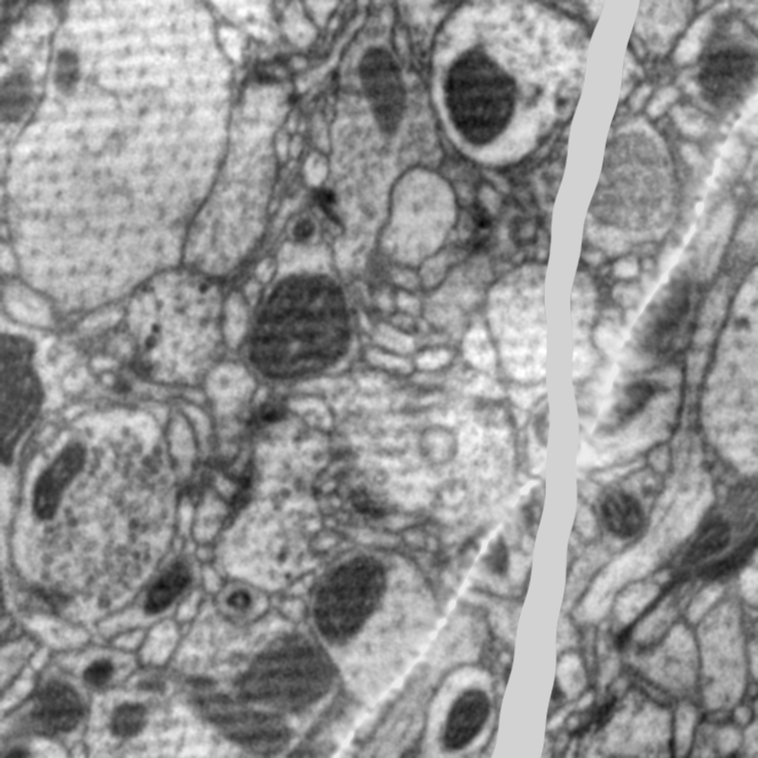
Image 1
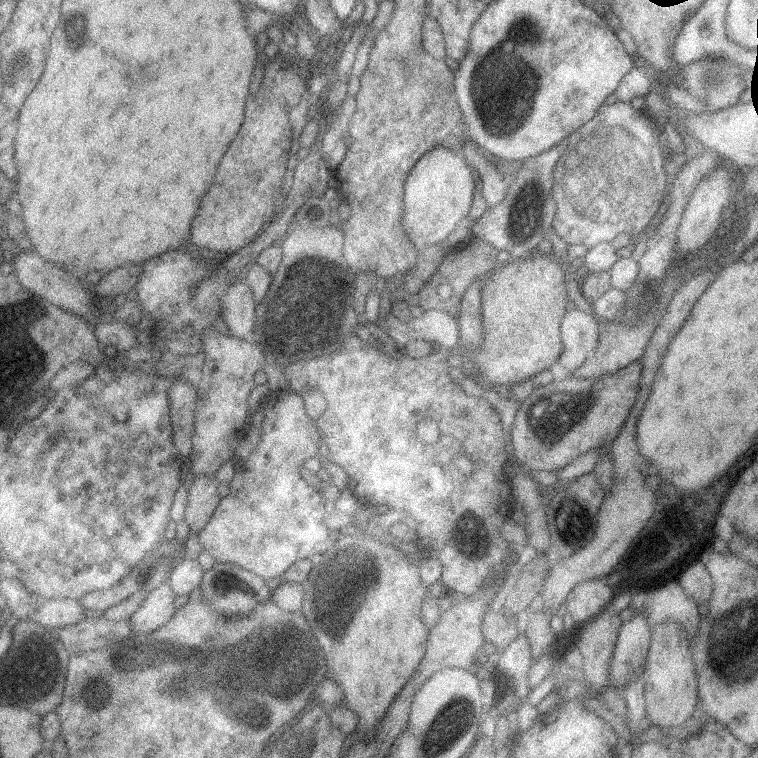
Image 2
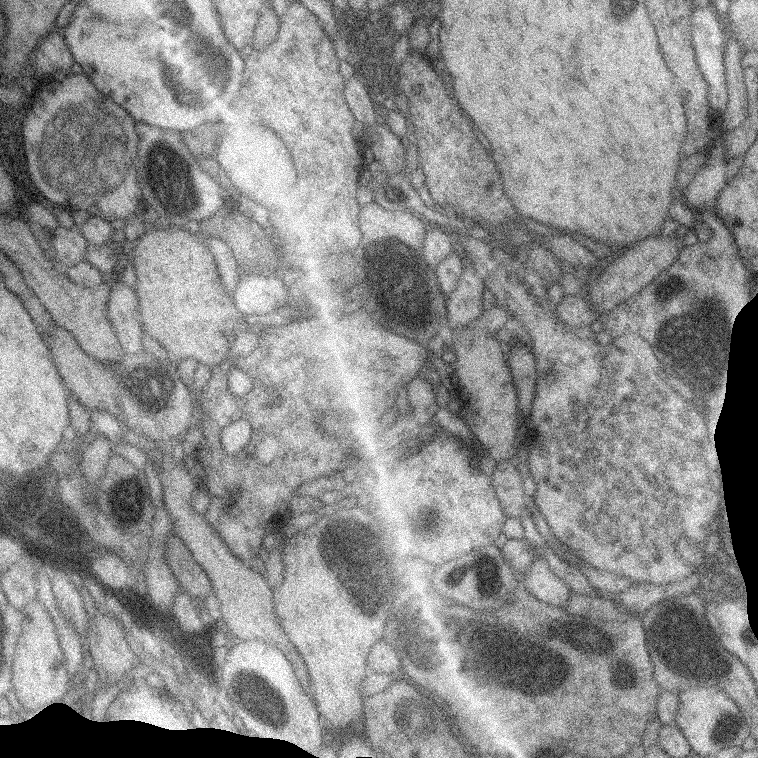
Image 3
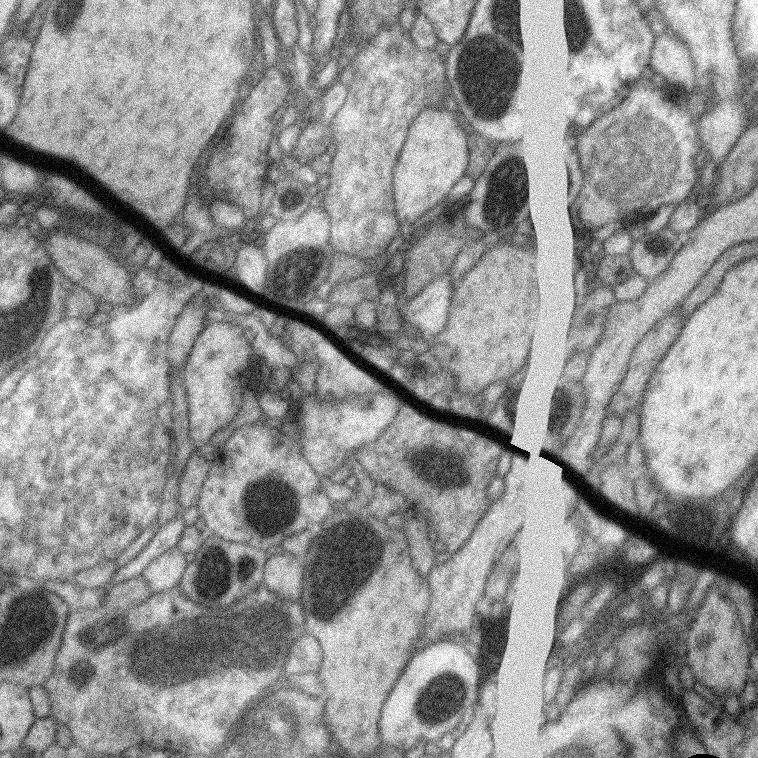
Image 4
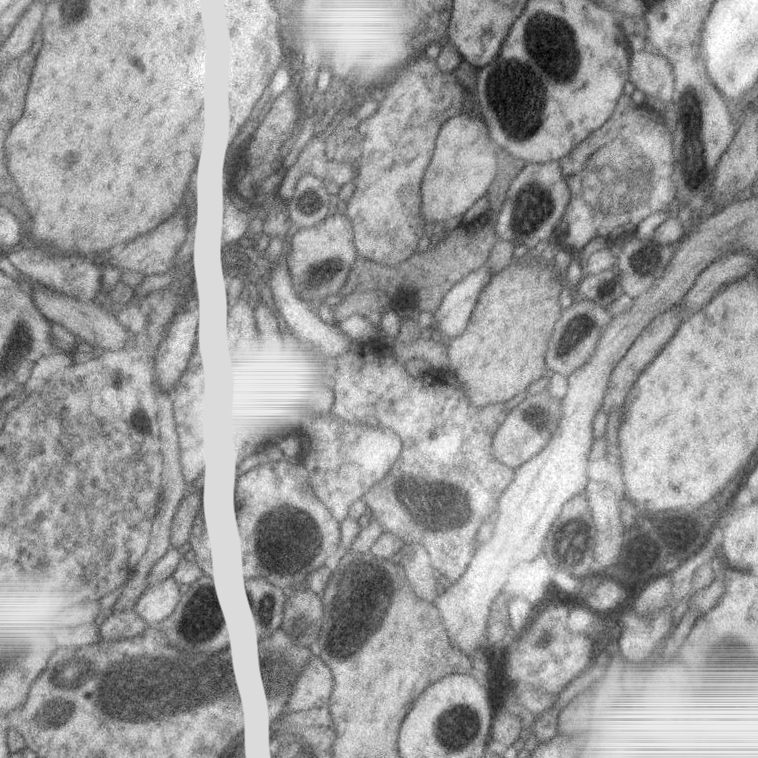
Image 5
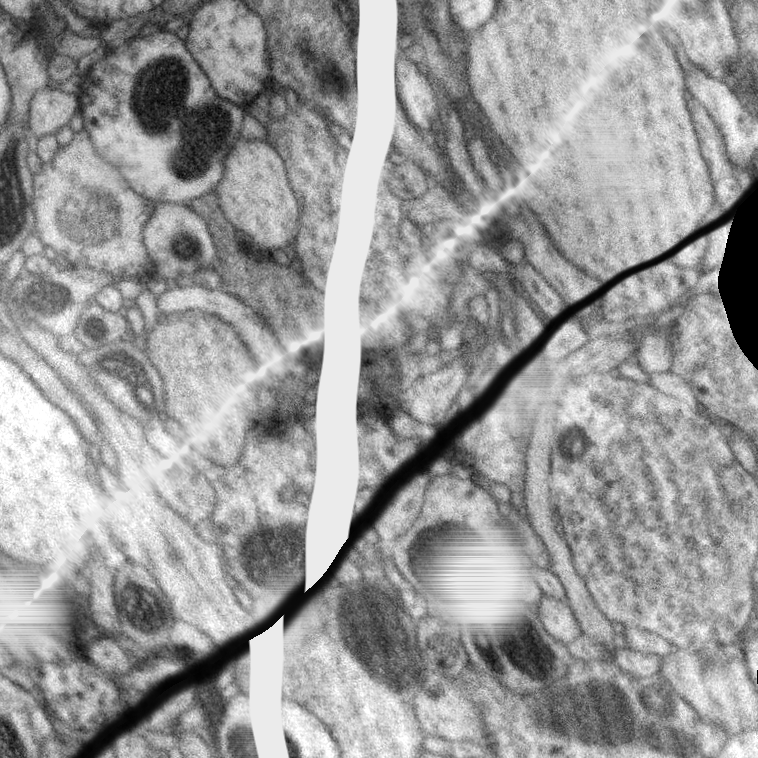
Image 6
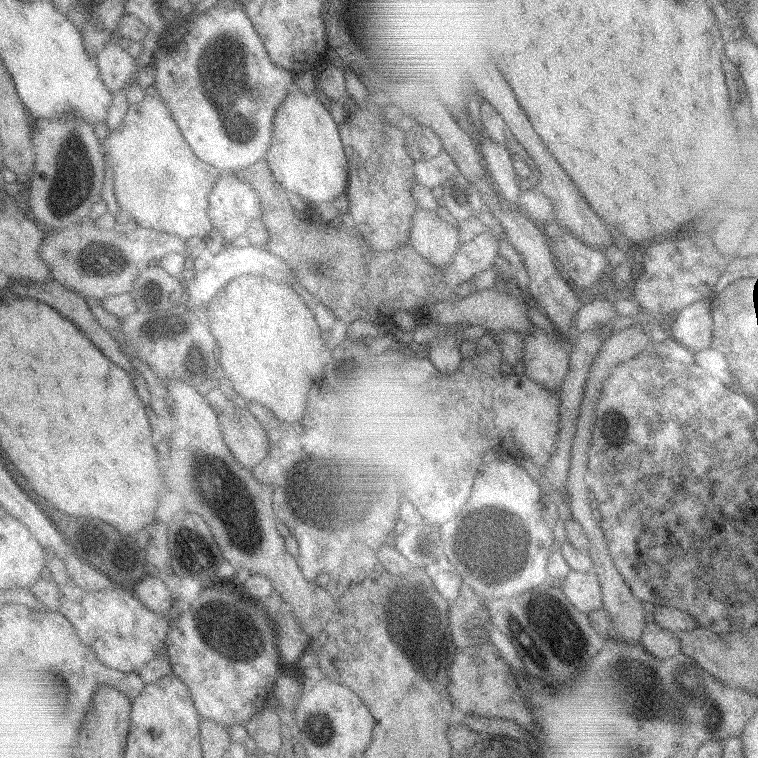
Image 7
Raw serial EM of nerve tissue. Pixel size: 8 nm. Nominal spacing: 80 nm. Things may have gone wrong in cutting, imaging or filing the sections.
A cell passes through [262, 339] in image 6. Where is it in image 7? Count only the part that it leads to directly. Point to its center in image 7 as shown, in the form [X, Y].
[230, 263]

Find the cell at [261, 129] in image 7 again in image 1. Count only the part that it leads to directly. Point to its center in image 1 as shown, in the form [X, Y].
[505, 68]

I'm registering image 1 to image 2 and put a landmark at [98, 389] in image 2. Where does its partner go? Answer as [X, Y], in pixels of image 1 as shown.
[98, 418]

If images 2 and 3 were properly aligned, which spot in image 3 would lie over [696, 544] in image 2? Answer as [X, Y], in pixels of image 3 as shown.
[4, 518]

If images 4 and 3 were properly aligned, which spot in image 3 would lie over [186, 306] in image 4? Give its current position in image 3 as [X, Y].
[521, 325]

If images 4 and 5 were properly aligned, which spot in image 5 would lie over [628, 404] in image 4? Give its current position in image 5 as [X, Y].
[614, 415]

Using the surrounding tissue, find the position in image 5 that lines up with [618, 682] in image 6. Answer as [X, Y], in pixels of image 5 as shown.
[101, 658]

